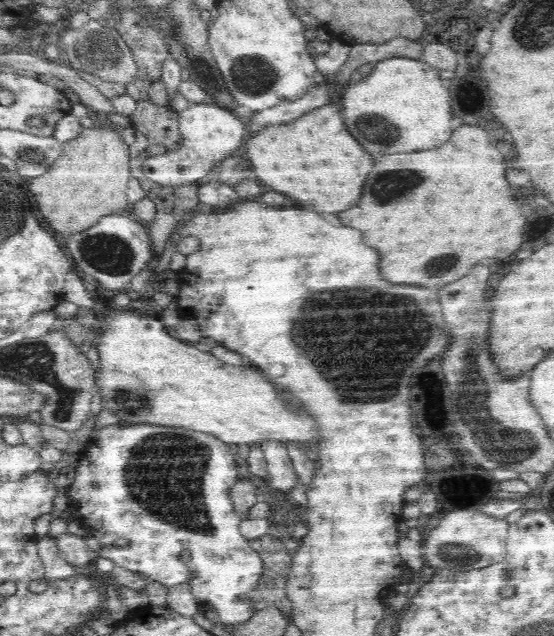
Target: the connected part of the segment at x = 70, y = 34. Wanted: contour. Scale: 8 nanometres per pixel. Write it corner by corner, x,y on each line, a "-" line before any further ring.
102,17
89,20
81,28
67,28
61,34
61,46
64,60
68,61
76,71
93,74
102,80
133,83
137,79
138,65
134,62
131,49
121,34
112,26
113,18

